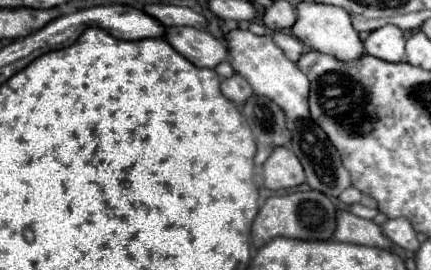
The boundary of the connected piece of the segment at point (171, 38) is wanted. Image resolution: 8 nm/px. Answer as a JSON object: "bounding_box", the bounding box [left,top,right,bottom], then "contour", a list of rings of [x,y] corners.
{"bounding_box":[163,27,227,69],"contour":[[[165,27],[163,39],[197,67],[213,69],[227,59],[227,47],[223,41],[197,27]]]}

